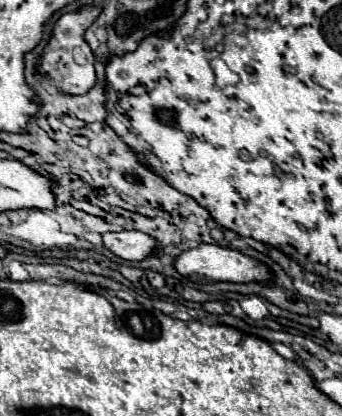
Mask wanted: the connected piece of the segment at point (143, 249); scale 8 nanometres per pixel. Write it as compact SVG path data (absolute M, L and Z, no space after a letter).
M141 231L105 233L103 243L117 257L127 259L127 261L143 261L157 249L157 241Z

